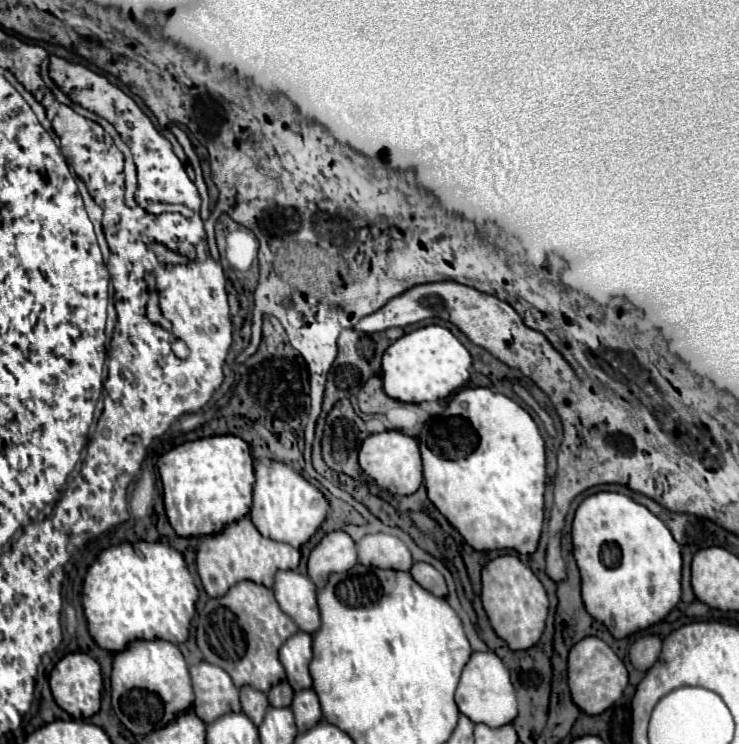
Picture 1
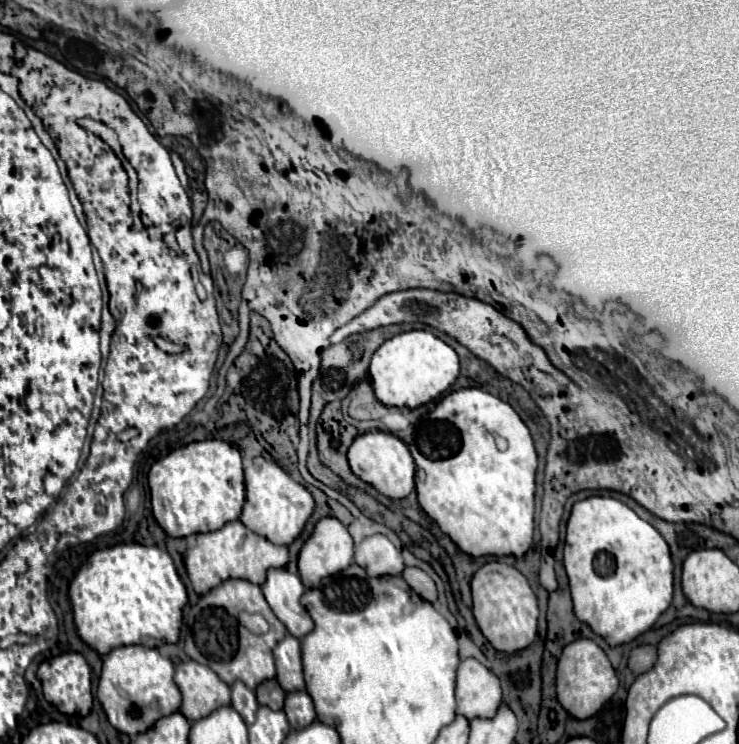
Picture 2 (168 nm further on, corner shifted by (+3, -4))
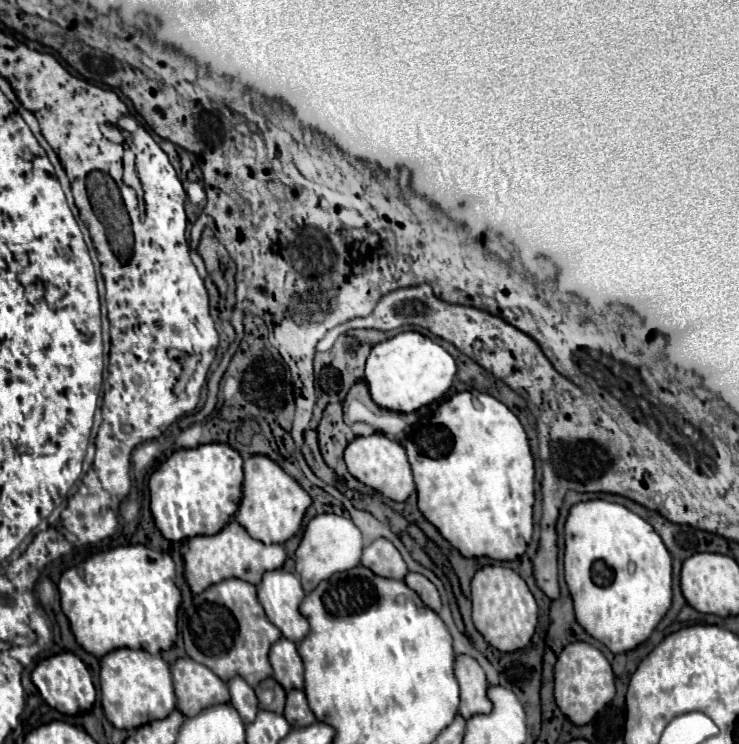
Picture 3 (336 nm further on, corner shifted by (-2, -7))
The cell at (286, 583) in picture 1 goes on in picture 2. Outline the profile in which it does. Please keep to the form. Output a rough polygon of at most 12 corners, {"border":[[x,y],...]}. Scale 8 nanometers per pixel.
{"border":[[269,569],[261,589],[293,637],[313,621],[301,605],[305,587],[287,569]]}

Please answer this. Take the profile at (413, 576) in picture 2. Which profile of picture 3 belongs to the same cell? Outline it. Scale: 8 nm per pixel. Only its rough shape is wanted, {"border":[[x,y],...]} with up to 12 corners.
{"border":[[410,572],[404,582],[440,612],[440,594],[428,578]]}

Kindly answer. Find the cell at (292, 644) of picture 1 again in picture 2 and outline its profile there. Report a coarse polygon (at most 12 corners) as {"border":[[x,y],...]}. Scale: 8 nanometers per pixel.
{"border":[[285,635],[273,649],[277,681],[303,691],[301,641]]}

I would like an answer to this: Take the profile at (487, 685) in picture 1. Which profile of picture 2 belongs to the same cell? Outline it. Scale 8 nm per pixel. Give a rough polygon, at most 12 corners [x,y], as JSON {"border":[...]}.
{"border":[[477,659],[457,669],[457,713],[495,717],[499,677]]}

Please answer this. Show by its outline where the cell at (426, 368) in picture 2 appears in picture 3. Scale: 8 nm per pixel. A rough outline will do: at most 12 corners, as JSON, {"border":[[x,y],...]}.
{"border":[[418,332],[372,346],[366,384],[386,410],[440,400],[454,358]]}

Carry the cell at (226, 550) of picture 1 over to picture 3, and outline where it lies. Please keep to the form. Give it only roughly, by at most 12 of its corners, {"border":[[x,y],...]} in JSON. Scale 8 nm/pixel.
{"border":[[236,520],[188,538],[190,590],[226,578],[260,584],[286,552],[250,538]]}

